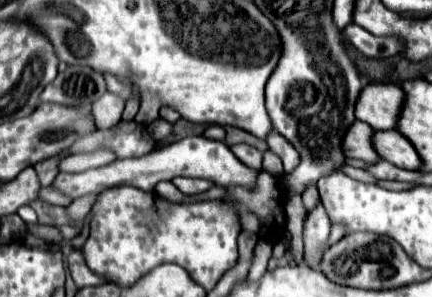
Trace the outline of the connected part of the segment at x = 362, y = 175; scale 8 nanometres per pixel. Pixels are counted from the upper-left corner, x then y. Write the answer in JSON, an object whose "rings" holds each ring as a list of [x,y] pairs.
{"rings":[[[341,165],[339,167],[339,170],[342,171],[342,173],[352,177],[353,179],[356,179],[358,181],[362,181],[364,183],[377,184],[377,182],[378,182],[377,179],[375,179],[372,175],[370,175],[365,170],[354,168],[350,165],[345,165],[345,166]]]}

